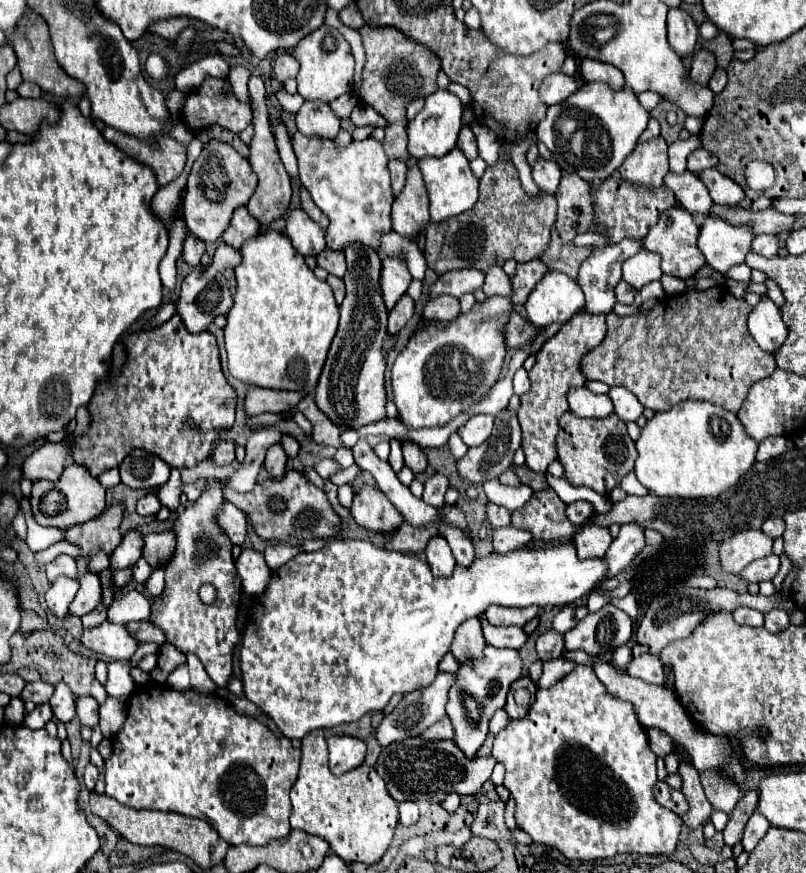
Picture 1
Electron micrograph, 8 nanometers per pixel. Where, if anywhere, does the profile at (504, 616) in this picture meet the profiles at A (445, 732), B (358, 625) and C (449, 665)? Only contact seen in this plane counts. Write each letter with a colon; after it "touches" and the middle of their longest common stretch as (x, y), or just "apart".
A: apart
B: touches (513, 607)
C: apart

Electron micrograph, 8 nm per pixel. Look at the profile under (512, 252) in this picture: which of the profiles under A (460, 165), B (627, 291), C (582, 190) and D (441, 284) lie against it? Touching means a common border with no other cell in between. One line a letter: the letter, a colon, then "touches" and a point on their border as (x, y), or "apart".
A: touches (462, 211)
B: apart
C: touches (556, 209)
D: touches (462, 268)

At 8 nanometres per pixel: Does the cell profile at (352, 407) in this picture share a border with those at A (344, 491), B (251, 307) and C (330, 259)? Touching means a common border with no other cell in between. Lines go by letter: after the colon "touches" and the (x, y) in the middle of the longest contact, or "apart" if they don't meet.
A: apart
B: touches (327, 350)
C: touches (346, 263)

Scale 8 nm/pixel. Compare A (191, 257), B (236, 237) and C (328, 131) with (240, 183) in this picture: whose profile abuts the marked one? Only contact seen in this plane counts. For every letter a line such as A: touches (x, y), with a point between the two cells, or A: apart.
A: touches (197, 237)
B: touches (231, 218)
C: apart

